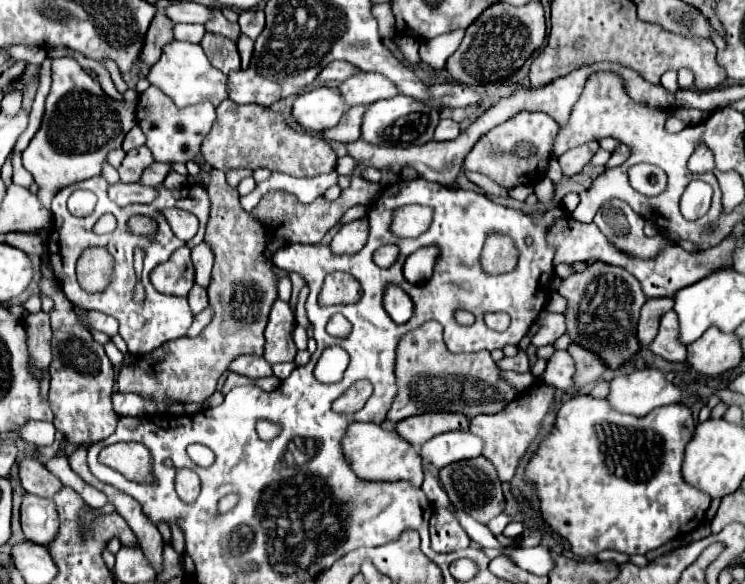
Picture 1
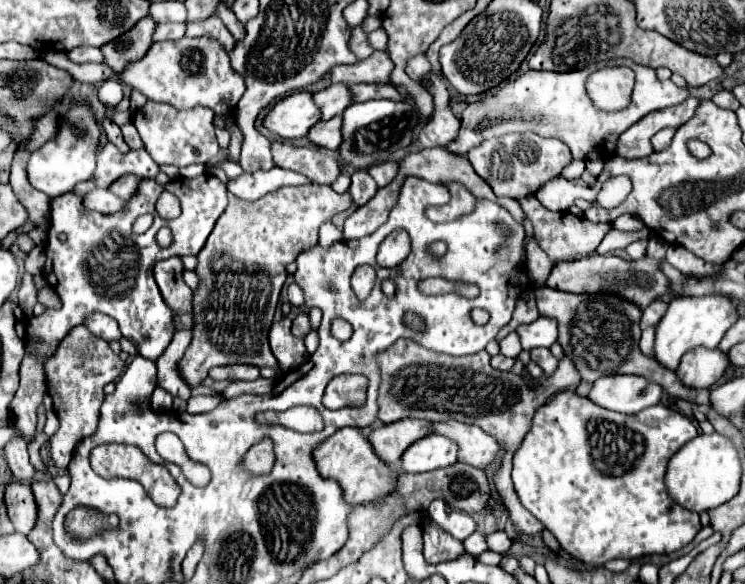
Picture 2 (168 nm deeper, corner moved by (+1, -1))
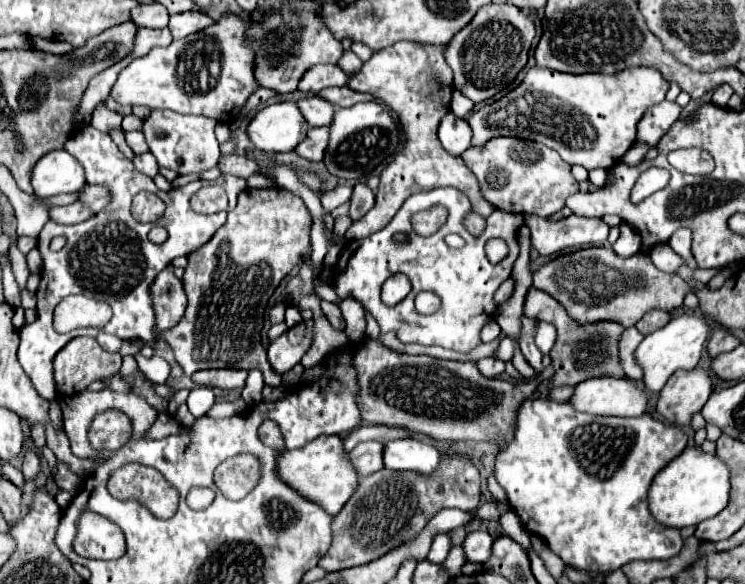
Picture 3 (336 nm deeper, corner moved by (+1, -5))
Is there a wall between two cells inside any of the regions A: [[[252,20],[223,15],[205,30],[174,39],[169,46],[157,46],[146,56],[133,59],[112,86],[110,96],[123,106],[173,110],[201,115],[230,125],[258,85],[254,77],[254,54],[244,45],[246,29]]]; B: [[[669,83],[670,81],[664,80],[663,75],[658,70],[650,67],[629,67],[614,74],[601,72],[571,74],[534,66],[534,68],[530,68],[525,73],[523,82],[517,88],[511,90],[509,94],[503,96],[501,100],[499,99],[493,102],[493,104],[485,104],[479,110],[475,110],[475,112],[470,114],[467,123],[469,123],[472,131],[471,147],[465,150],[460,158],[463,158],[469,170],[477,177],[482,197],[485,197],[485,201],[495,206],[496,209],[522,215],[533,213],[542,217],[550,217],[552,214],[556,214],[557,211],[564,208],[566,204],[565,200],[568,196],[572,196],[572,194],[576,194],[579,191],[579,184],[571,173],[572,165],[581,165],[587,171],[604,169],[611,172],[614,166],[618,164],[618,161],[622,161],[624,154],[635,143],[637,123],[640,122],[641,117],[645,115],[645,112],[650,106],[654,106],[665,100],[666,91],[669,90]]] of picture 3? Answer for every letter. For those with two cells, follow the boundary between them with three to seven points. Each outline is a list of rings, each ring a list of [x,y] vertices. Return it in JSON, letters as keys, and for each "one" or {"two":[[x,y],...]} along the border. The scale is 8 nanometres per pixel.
{"A":"one","B":{"two":[[471,147],[481,147],[498,135],[516,136],[535,140],[551,147],[571,165]]}}

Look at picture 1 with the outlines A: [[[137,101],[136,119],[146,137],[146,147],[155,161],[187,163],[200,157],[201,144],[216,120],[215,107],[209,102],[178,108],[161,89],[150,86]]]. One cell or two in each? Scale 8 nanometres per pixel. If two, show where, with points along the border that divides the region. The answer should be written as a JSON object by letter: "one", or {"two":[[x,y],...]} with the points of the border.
{"A":"one"}

